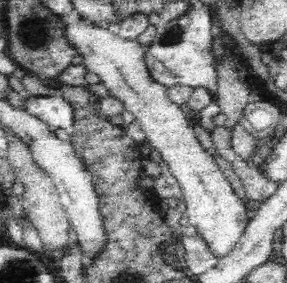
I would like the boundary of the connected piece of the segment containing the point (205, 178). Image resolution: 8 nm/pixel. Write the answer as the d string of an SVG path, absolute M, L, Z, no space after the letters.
M85 20L65 24L65 35L76 46L76 52L83 56L82 62L87 69L101 77L109 94L123 101L125 110L135 116L134 121L147 133L148 143L167 162L171 174L181 186L187 206L185 221L196 227L211 250L220 258L227 256L250 222L248 209L235 194L233 186L215 163L213 156L197 140L187 113L180 105L169 100L168 88L153 79L145 62L149 45L141 43L138 38L127 39L118 31L99 28Z

